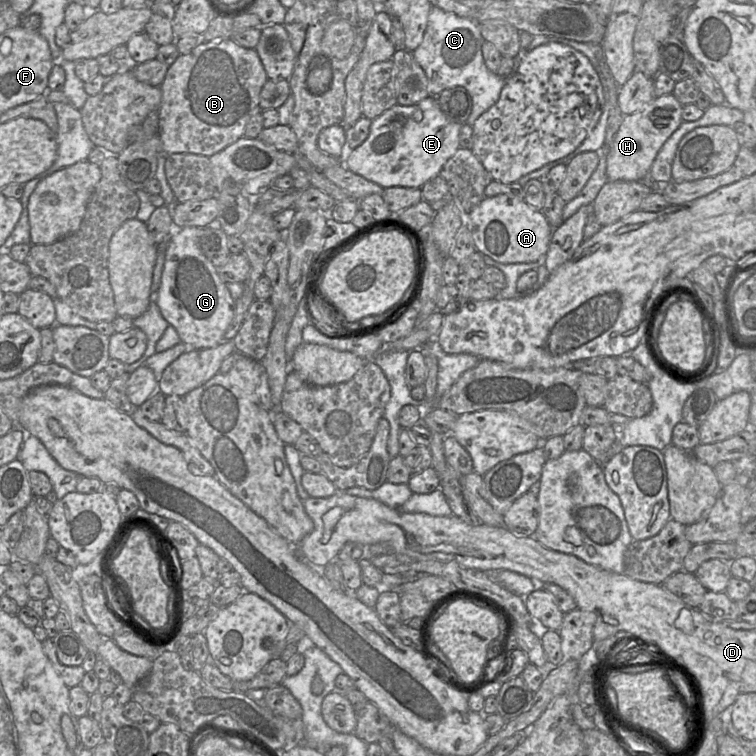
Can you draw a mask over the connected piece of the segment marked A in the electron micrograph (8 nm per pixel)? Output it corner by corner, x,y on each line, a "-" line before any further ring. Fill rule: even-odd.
505,194
485,197
467,216
467,228
476,250
501,264
544,259
554,230
542,211
535,211
524,200

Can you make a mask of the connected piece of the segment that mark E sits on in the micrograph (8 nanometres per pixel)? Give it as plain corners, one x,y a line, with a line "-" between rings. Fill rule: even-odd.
428,96
410,106
395,104
372,120
366,140
353,150
347,150
341,160
346,168
382,188
421,188
439,175
446,161
459,149
459,132
462,124
448,120
440,110
436,97

